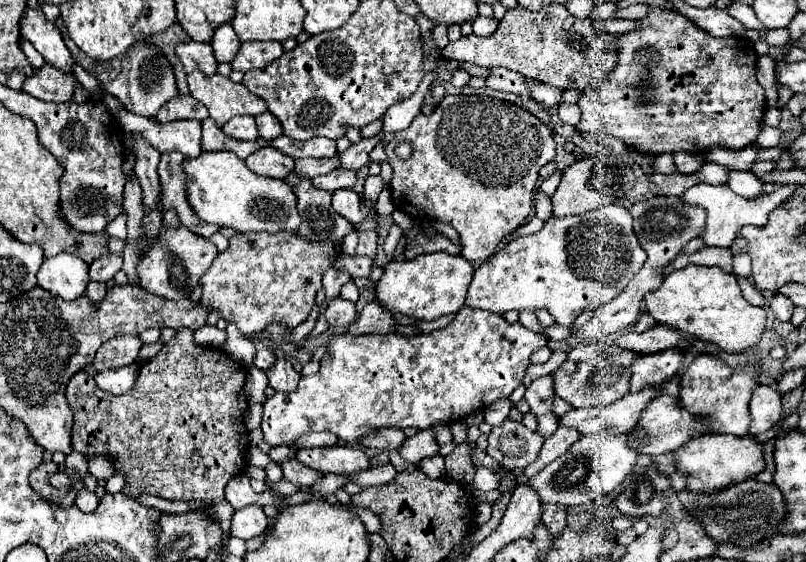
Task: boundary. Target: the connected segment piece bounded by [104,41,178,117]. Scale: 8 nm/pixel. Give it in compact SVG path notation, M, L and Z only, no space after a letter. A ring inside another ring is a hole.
M138 41L132 47L132 51L128 53L128 57L122 63L120 75L114 81L106 83L104 89L108 93L116 95L122 101L126 111L136 113L136 115L144 115L144 117L154 117L166 101L170 101L172 97L178 95L170 63L160 53L156 53L150 45L146 45L144 41Z

